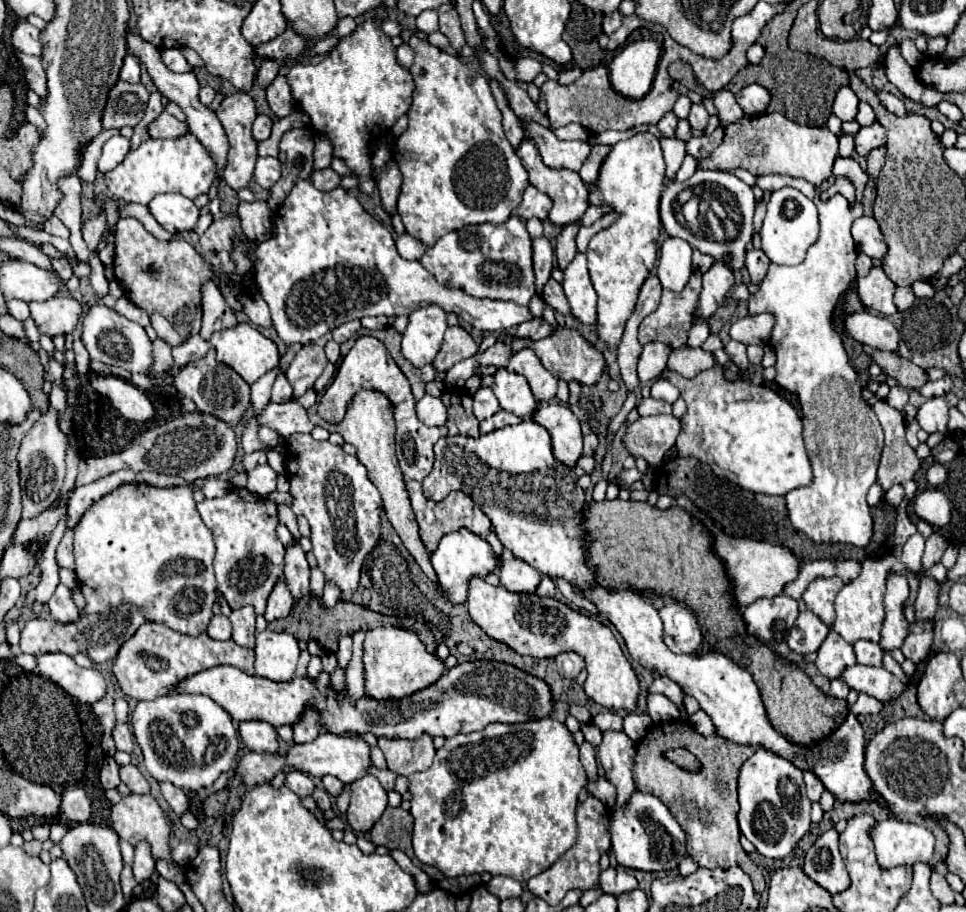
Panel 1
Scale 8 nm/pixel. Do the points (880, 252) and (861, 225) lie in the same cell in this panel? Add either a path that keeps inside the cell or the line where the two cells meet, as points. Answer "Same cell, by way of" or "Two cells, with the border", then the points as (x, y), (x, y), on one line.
Same cell, by way of (869, 236)

